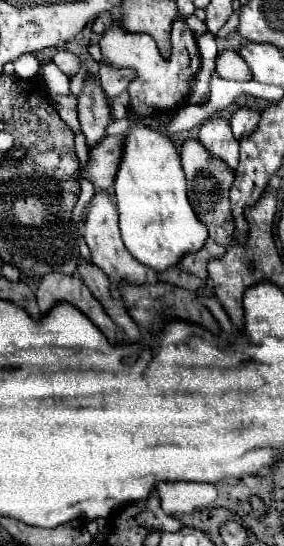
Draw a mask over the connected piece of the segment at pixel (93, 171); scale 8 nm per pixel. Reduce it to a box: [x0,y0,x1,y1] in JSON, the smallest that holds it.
[77,135,123,189]

